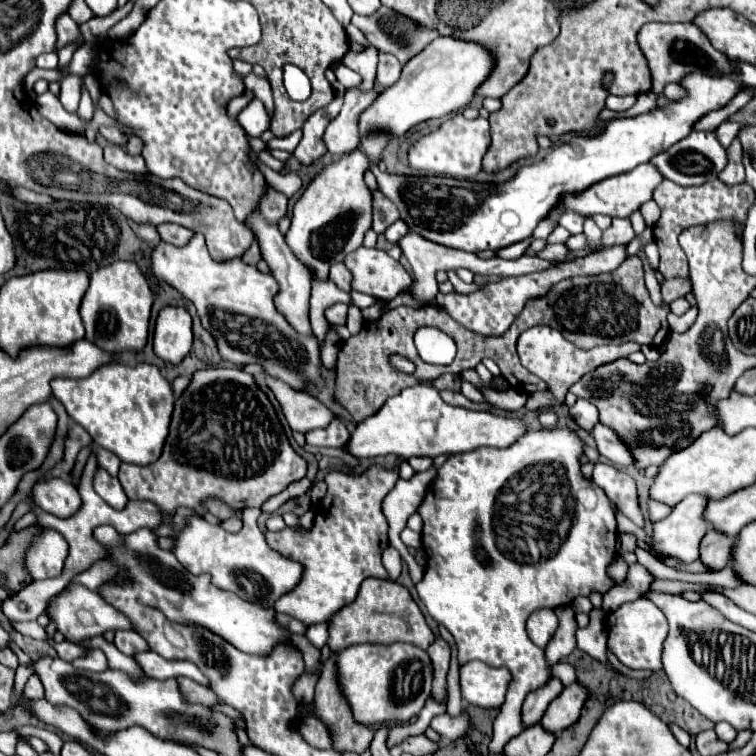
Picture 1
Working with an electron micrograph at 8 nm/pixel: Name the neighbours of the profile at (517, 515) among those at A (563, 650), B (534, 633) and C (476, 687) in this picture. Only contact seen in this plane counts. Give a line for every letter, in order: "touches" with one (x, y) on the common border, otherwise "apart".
A: touches (545, 658)
B: touches (526, 627)
C: touches (494, 667)

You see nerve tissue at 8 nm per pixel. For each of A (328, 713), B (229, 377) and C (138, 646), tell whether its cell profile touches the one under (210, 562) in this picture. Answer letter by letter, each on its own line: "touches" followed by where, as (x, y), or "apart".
A: apart
B: touches (252, 507)
C: apart

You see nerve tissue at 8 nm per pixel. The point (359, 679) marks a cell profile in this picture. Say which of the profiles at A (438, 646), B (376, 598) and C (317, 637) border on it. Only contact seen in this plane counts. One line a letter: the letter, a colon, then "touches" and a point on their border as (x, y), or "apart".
A: touches (432, 672)
B: touches (384, 644)
C: apart

